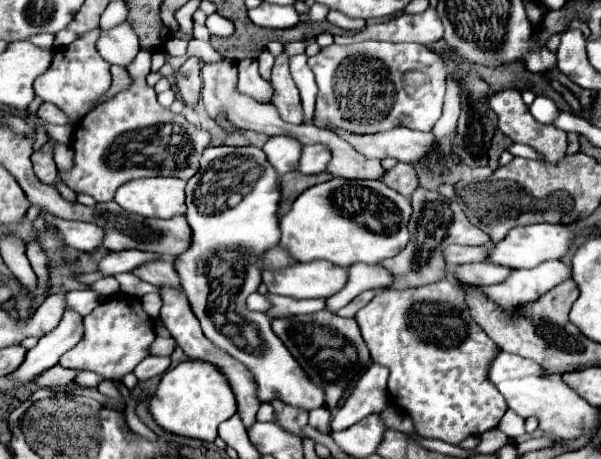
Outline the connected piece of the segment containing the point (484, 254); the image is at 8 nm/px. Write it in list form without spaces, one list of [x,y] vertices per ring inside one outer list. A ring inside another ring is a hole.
[[[494,242],[486,246],[450,246],[446,248],[446,262],[448,264],[466,264],[482,262],[488,258],[488,252],[492,250]]]

